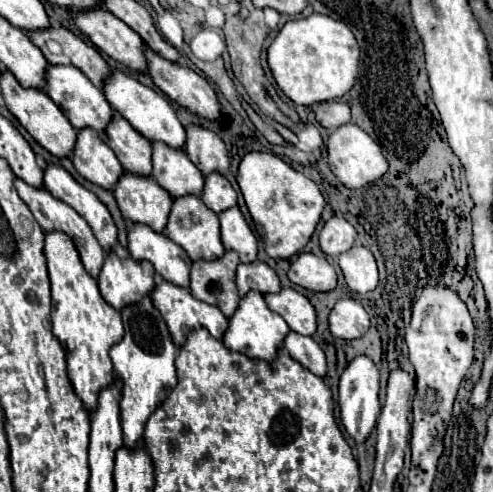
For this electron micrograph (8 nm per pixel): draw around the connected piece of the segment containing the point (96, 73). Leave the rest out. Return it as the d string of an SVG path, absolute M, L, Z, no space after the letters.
M49 26L45 30L29 30L27 36L43 52L49 64L77 66L97 88L103 88L103 82L109 76L109 66L97 48L85 44L65 28Z

